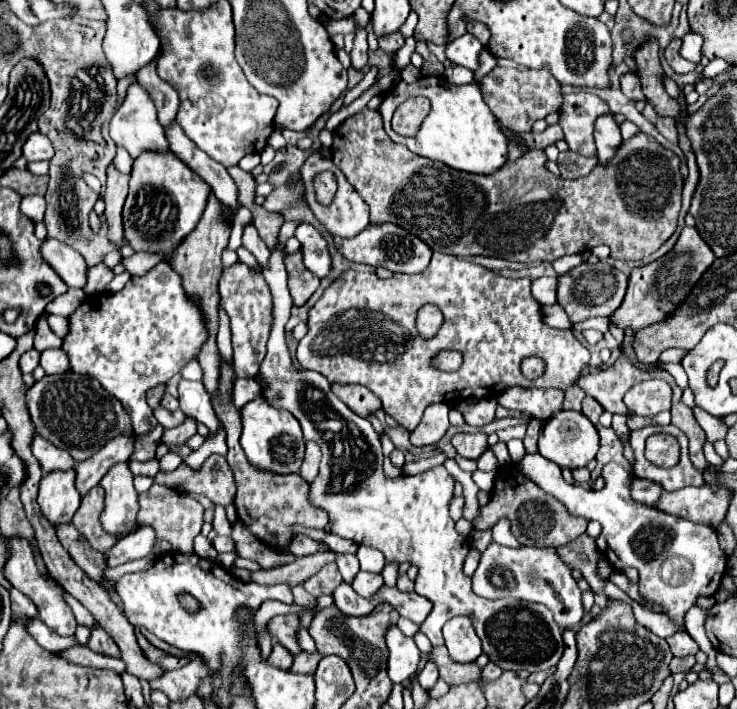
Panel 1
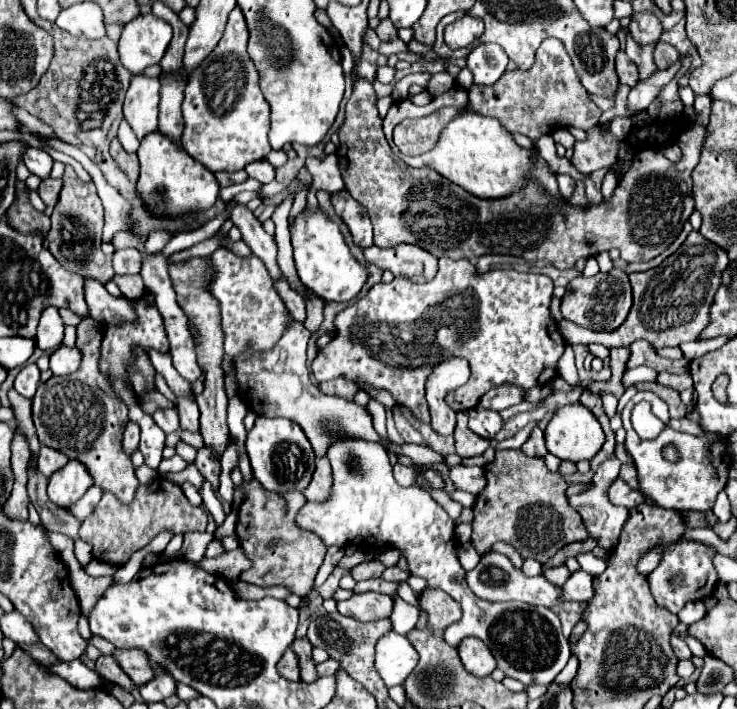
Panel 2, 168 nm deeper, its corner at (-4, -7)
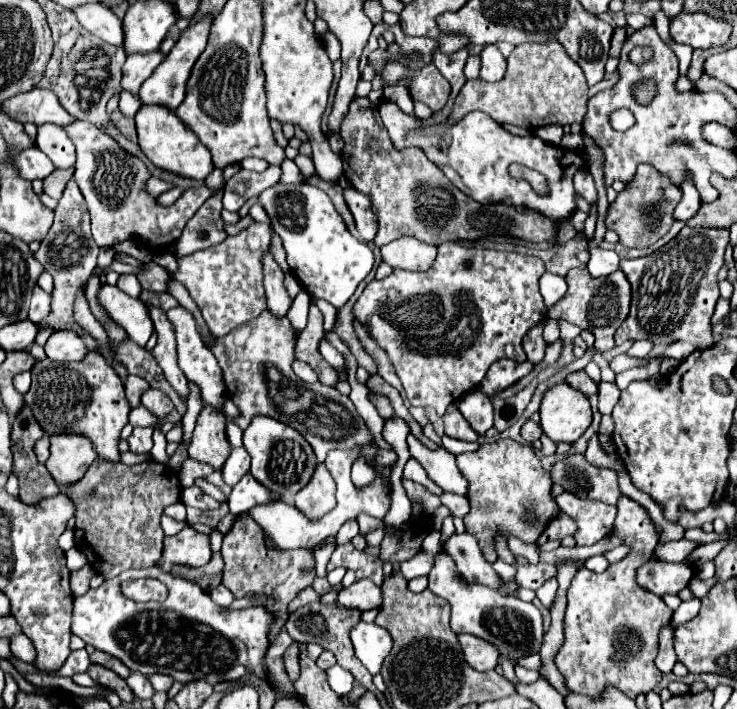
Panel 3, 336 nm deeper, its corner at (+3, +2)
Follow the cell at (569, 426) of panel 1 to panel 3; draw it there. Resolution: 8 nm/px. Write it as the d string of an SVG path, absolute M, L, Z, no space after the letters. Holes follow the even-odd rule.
M567 383L551 387L541 403L541 429L553 443L575 443L591 425L591 405Z

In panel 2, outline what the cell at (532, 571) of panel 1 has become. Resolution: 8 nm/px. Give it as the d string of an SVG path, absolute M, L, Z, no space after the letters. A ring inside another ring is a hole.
M488 552L480 558L478 566L468 570L466 572L466 582L468 582L468 588L482 600L490 600L490 602L506 602L506 600L520 600L520 602L526 602L526 604L534 604L534 606L554 606L558 604L560 600L560 594L562 590L554 584L550 584L544 576L534 576L534 578L528 578L522 574L522 570L516 570L512 566L512 562L498 554L498 552Z

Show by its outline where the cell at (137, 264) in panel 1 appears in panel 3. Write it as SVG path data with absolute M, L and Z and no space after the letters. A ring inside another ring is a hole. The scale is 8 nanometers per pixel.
M269 165L267 171L255 173L255 171L245 171L241 169L235 173L227 183L225 183L225 197L223 197L223 207L227 211L239 211L241 205L253 197L271 187L273 183L279 181L279 167Z

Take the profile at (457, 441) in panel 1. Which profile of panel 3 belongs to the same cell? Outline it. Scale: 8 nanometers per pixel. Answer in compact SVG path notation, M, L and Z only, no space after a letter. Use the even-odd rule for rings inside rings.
M459 411L453 413L445 413L445 435L453 437L453 439L461 439L461 441L477 441L479 435L471 429L471 425L463 419L463 415Z

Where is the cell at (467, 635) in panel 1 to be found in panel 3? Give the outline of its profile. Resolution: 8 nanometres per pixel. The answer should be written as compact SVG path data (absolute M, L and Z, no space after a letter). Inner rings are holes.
M459 635L459 643L463 647L463 655L465 655L465 661L475 669L475 671L491 671L495 665L497 665L497 659L499 659L499 651L475 637L475 635Z

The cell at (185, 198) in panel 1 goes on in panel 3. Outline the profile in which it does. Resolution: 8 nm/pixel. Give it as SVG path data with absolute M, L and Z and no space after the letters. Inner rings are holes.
M143 105L135 115L135 125L139 135L139 147L155 167L195 181L205 181L205 177L213 171L209 151L201 147L199 139L195 139L195 135L191 135L191 131L187 131L187 127L183 127L179 117L167 111L167 107Z

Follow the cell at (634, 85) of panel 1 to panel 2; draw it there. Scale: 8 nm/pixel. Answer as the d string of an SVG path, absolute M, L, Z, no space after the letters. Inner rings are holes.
M620 50L618 56L616 56L616 72L618 72L618 78L620 78L622 84L628 84L628 86L636 86L638 84L636 64L626 56L624 50Z

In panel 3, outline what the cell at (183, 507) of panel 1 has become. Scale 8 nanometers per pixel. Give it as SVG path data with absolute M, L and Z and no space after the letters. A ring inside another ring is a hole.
M95 459L93 465L87 469L85 477L67 487L67 493L71 493L71 499L77 505L75 511L75 547L85 553L89 565L103 573L105 579L117 577L119 573L127 569L145 569L157 565L161 559L161 549L163 549L163 533L161 533L161 513L167 505L173 505L181 499L181 483L179 475L173 473L171 467L157 463L157 461L145 461L141 465L127 467L123 463L107 463L103 459Z

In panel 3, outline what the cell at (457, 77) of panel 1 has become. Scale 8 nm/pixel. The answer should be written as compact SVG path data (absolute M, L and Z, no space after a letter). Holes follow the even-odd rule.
M469 56L465 67L464 74L467 79L477 79L479 77L479 56Z

